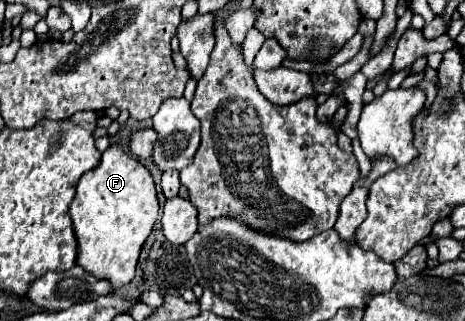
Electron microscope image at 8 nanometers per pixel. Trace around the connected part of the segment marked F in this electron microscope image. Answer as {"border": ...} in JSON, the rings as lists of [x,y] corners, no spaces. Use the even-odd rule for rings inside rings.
{"border":[[[113,144],[103,152],[99,166],[85,172],[77,182],[77,194],[69,206],[79,242],[77,264],[95,278],[107,278],[113,288],[133,280],[143,242],[157,220],[157,190],[153,174],[123,146]]]}

